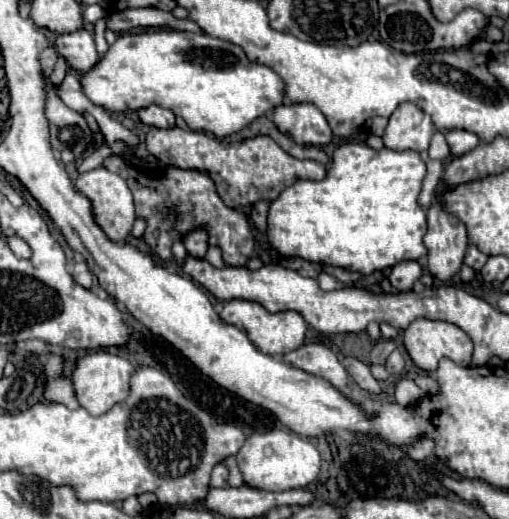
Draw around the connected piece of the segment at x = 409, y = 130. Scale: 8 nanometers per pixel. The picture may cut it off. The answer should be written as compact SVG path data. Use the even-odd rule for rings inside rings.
M403 102L391 116L383 132L383 144L395 152L415 150L423 152L429 148L435 126L431 116L425 114L419 106Z

